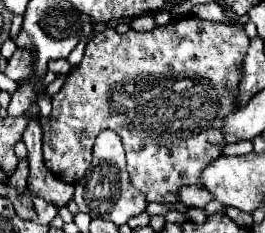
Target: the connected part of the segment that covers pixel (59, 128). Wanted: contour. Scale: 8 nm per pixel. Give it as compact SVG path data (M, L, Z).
M194 16L180 18L180 20L176 20L176 22L172 22L170 26L164 26L164 28L152 28L150 32L128 30L126 34L118 34L112 28L106 28L104 32L100 32L94 38L88 40L86 52L84 52L84 60L76 68L72 68L72 72L68 74L68 80L64 82L64 86L60 88L60 92L52 98L52 114L50 114L50 118L48 120L40 118L42 130L44 130L44 162L46 162L46 168L54 176L58 176L60 180L64 180L68 184L76 184L84 176L84 172L88 170L88 166L90 166L92 146L94 146L96 136L102 130L114 130L114 132L118 132L118 136L124 142L124 148L126 148L128 174L130 174L132 186L136 190L140 190L146 196L148 202L160 202L160 204L176 202L178 188L186 186L186 184L198 184L198 176L200 176L202 168L210 160L216 160L220 156L220 150L224 146L224 140L222 140L222 120L224 120L226 112L234 112L236 110L234 96L238 94L240 62L242 62L242 58L246 54L246 48L248 48L248 38L246 38L244 26L240 26L240 24L208 22L208 20L200 20L200 18L194 18Z

